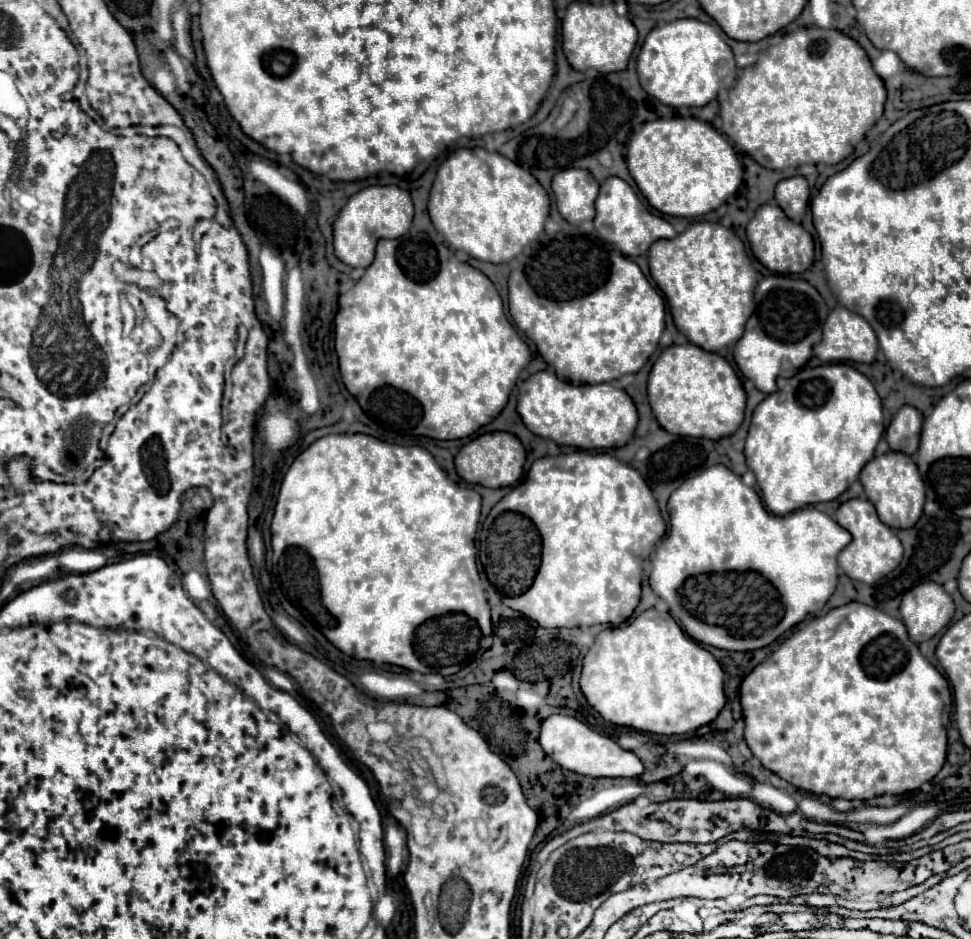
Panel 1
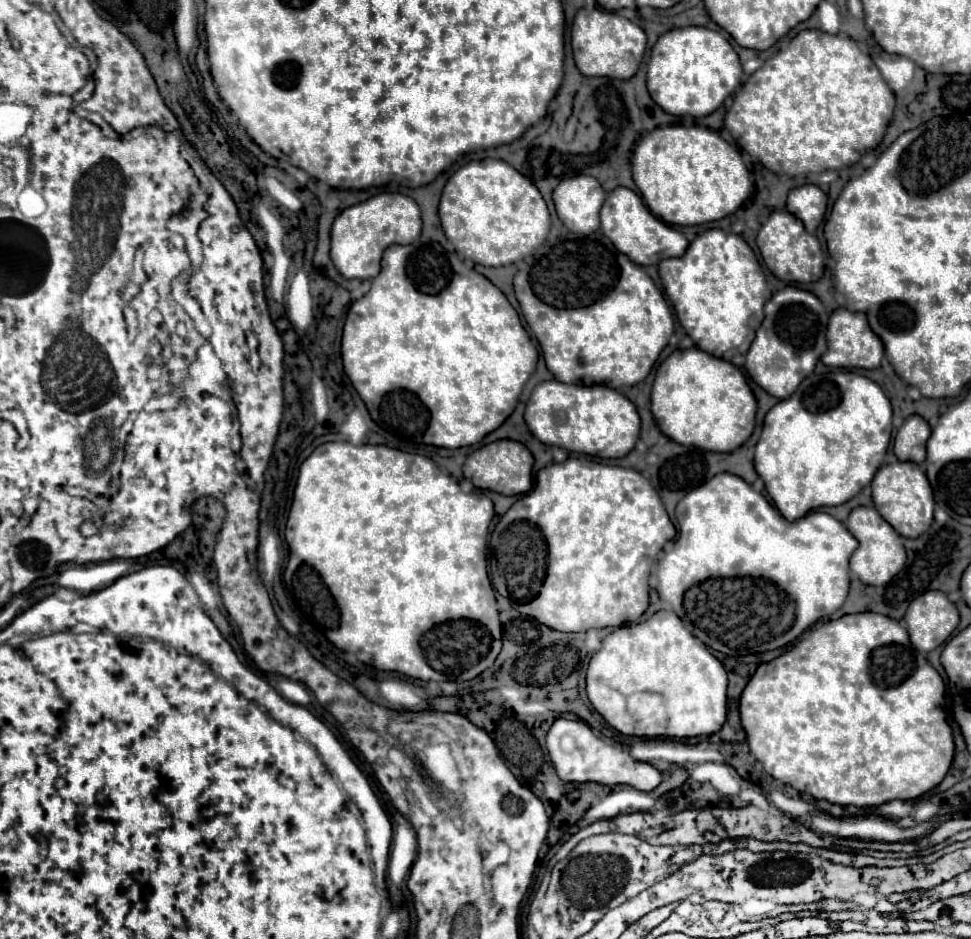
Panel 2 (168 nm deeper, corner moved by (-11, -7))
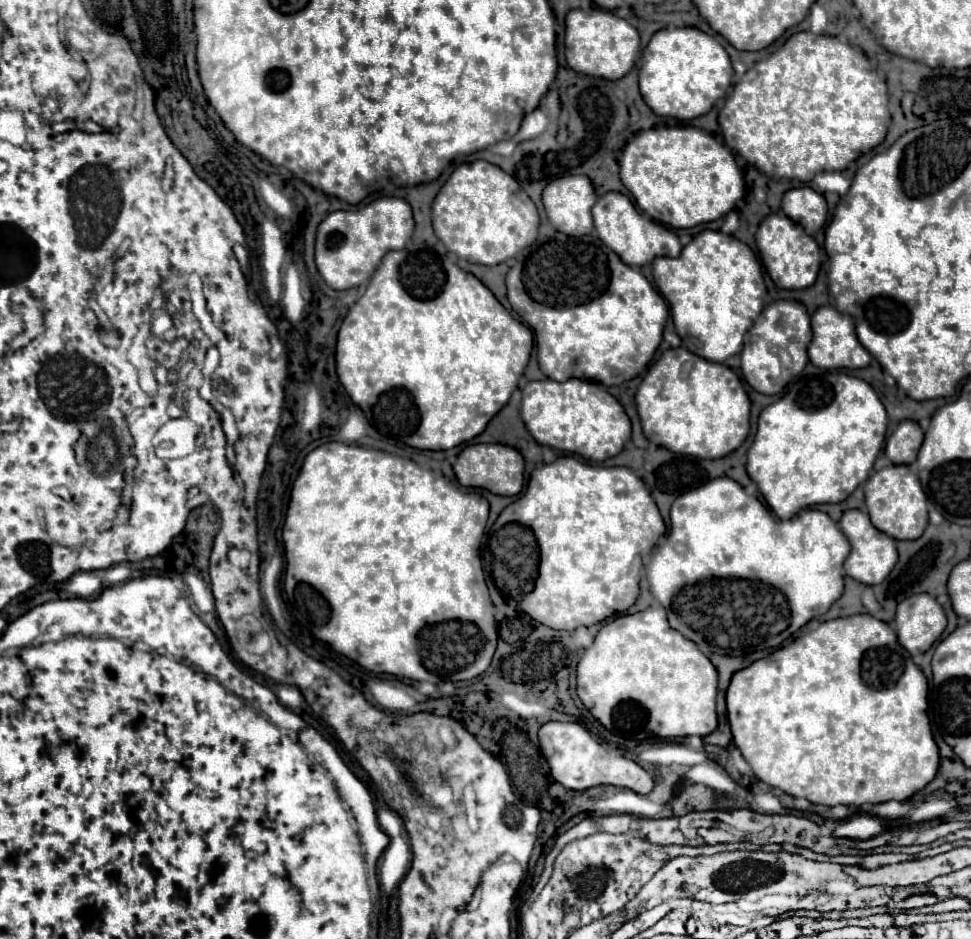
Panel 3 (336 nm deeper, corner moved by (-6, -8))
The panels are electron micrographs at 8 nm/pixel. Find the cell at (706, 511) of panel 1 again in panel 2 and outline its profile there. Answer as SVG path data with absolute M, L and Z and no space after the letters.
M720 473L688 491L676 507L680 535L658 563L658 595L672 605L684 627L710 649L724 655L758 655L792 643L820 617L838 611L848 595L848 559L858 547L850 531L832 515L814 510L798 521L786 521L780 511L744 479Z

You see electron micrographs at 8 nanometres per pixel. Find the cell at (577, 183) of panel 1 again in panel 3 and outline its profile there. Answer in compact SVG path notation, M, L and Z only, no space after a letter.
M563 176L543 190L543 206L549 222L567 236L591 234L591 208L595 200L597 194L587 176Z

